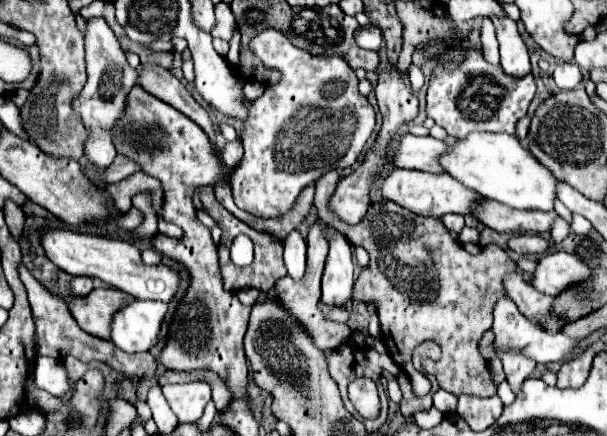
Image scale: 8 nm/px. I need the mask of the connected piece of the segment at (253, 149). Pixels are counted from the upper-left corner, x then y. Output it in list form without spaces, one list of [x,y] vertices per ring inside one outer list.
[[[274,28],[260,32],[250,42],[250,50],[266,64],[266,68],[278,68],[282,72],[282,80],[276,86],[266,88],[264,94],[248,108],[248,118],[240,134],[244,158],[232,170],[230,186],[238,208],[258,218],[278,218],[292,210],[296,198],[308,184],[316,182],[330,170],[352,166],[358,160],[374,130],[374,108],[358,92],[358,78],[340,56],[312,56],[306,50],[296,48],[282,32]]]

